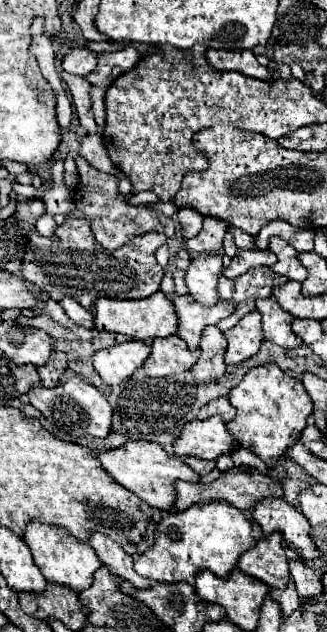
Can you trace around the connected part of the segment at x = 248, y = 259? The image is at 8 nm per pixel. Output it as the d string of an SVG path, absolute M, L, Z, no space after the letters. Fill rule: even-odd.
M239 250L233 256L229 268L223 270L223 276L227 276L227 278L233 280L233 278L249 272L251 268L257 268L257 266L273 266L275 260L277 260L275 254L269 252L269 250Z

